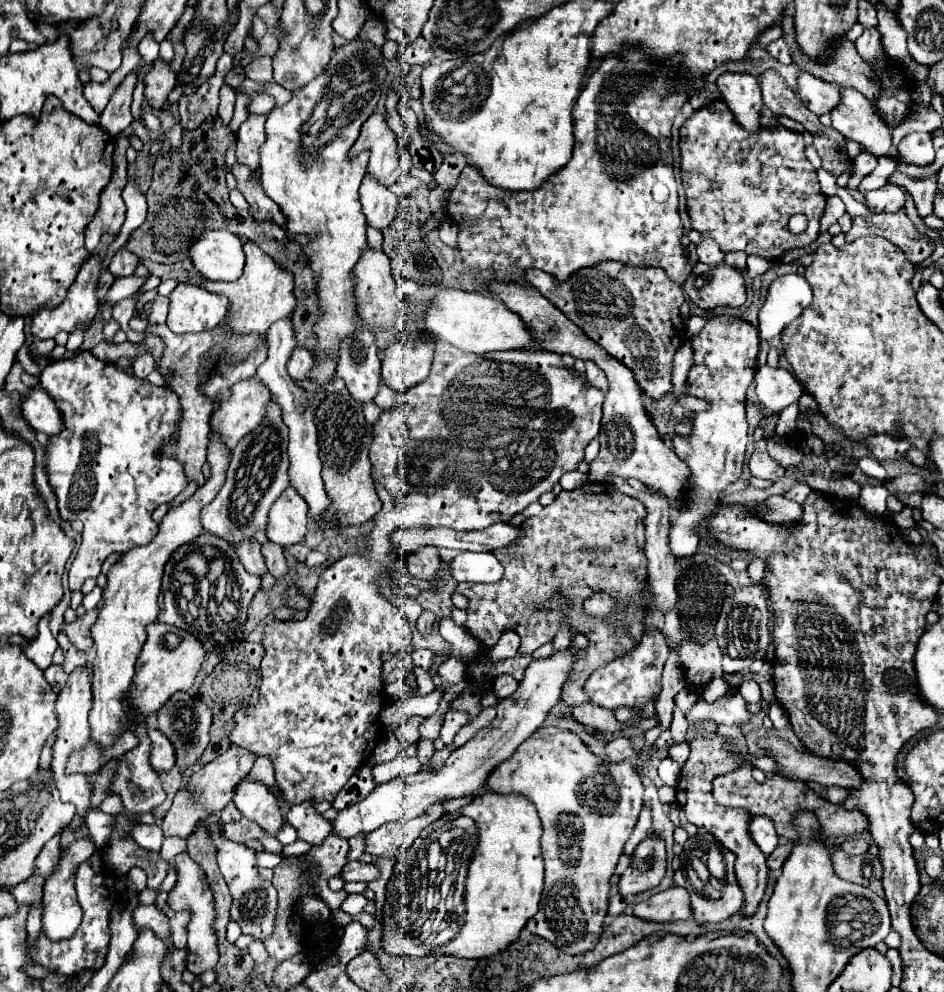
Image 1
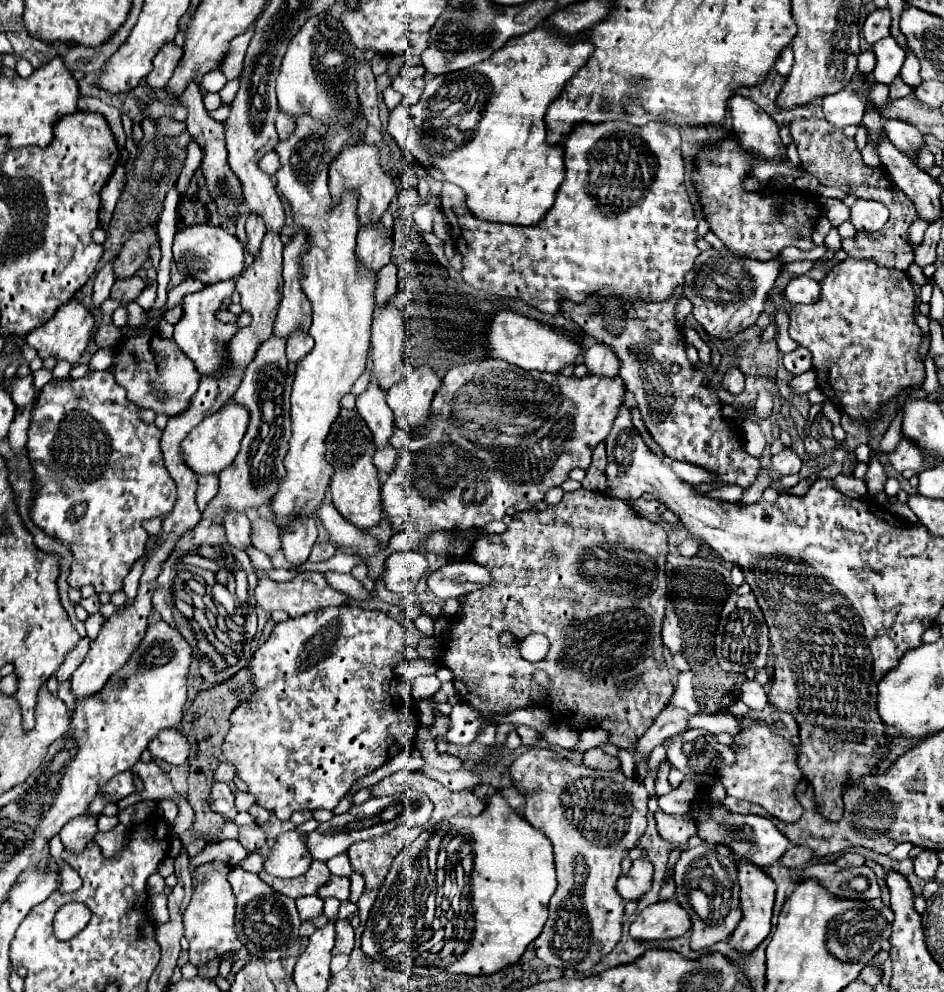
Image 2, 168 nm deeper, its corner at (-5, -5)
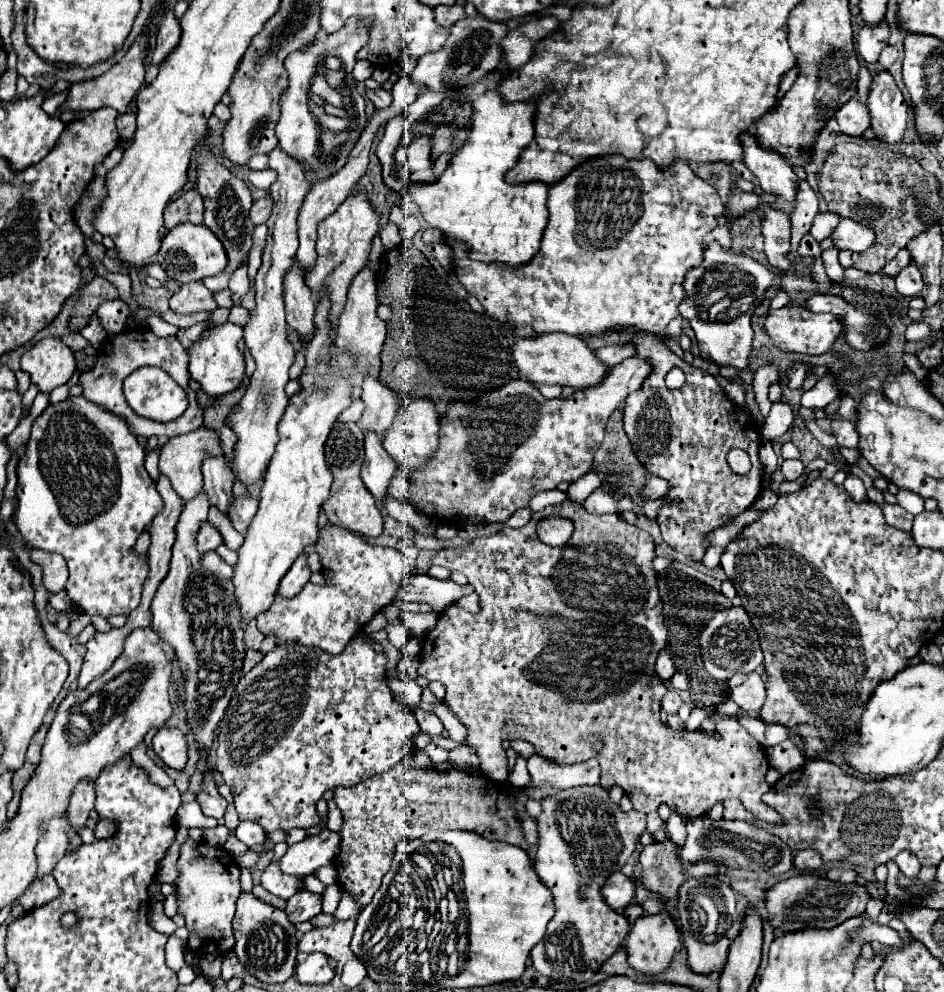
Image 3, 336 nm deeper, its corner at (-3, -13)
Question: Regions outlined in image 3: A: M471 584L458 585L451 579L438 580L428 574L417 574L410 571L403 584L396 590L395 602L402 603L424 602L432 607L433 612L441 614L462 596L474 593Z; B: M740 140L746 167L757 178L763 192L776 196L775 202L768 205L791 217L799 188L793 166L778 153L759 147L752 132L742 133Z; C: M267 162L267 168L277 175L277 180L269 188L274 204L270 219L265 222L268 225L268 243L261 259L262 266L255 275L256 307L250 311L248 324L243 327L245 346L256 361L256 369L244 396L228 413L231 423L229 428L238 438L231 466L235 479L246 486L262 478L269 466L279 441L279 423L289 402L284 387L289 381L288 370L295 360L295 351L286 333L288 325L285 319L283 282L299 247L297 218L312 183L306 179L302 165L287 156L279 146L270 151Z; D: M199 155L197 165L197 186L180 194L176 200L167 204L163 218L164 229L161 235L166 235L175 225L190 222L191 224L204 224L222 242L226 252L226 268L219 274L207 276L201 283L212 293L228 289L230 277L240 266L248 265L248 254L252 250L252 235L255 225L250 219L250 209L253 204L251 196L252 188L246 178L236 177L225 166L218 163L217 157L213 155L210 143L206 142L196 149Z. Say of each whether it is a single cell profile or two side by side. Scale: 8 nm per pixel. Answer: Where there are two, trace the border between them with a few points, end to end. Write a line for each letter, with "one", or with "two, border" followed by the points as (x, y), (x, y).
A: one
B: one
C: one
D: two, border (196, 188), (202, 198), (204, 208), (203, 223)

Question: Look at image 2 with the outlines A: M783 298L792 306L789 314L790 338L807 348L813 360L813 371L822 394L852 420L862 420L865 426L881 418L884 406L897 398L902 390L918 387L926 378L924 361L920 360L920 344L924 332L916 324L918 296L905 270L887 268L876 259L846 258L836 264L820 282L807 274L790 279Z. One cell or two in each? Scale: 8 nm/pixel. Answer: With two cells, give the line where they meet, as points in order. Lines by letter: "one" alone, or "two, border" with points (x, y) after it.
A: two, border (819, 283), (820, 293), (816, 301), (809, 304), (798, 304), (792, 308)

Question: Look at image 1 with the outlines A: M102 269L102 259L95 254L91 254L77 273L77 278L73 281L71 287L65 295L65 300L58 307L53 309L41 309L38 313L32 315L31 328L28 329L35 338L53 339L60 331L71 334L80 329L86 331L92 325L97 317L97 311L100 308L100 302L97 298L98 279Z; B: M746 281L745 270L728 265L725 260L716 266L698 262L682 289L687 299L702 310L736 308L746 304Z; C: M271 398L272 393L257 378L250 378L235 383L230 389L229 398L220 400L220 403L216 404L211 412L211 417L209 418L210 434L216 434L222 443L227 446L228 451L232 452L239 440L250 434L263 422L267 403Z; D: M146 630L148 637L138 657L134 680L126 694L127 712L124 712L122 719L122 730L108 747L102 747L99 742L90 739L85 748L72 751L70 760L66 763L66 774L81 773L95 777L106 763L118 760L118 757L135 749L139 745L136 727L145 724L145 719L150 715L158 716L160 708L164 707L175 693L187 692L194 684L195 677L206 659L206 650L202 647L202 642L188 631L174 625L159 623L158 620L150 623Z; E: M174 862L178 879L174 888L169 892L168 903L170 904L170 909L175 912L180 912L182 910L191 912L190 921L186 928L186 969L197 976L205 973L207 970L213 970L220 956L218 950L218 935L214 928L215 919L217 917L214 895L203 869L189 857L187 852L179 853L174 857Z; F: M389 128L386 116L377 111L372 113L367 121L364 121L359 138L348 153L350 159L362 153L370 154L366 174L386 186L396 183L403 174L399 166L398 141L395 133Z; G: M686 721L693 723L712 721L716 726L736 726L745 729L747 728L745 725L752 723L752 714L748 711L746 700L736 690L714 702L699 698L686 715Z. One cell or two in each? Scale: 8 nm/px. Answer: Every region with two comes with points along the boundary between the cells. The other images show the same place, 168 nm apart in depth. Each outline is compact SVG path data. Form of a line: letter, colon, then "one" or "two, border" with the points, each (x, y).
A: one
B: one
C: one
D: one
E: one
F: one
G: one

